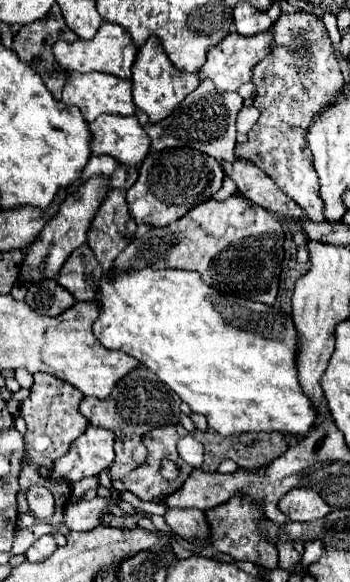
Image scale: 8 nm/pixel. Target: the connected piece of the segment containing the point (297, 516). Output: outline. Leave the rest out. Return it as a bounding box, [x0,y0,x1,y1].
[279,489,331,521]

